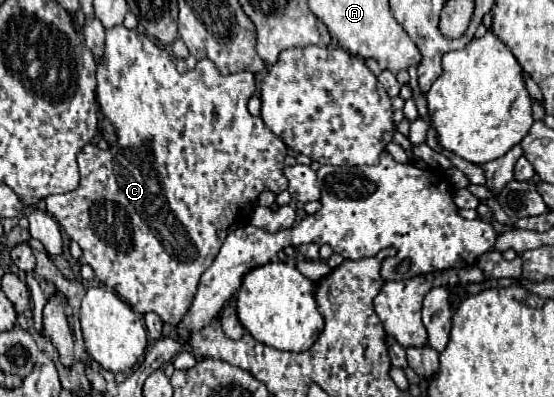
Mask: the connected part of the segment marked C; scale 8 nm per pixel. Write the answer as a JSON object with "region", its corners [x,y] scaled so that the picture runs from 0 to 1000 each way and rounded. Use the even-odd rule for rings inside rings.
{"region":[[[209,63],[199,68],[191,78],[191,108],[188,108],[188,139],[177,154],[177,179],[173,179],[173,254],[181,264],[181,280],[188,285],[188,295],[199,300],[199,310],[206,315],[206,325],[213,330],[213,365],[202,375],[177,375],[173,365],[155,365],[144,385],[141,385],[141,416],[144,416],[144,466],[141,476],[126,481],[126,486],[112,486],[112,491],[90,491],[87,496],[87,537],[94,547],[105,552],[108,572],[119,582],[119,592],[137,607],[152,642],[152,662],[159,662],[177,708],[202,723],[224,758],[231,758],[231,768],[249,783],[249,788],[282,788],[292,809],[307,814],[307,819],[321,819],[325,804],[332,798],[332,788],[339,783],[361,693],[383,668],[386,647],[394,642],[412,582],[430,562],[430,567],[444,567],[448,562],[448,537],[458,531],[462,521],[462,501],[473,481],[487,476],[495,486],[509,486],[520,471],[520,456],[513,451],[513,395],[516,395],[516,365],[502,340],[491,340],[491,330],[484,330],[484,320],[477,315],[473,295],[458,295],[448,285],[448,254],[462,229],[458,214],[458,184],[455,179],[437,179],[437,184],[422,184],[422,189],[397,189],[397,179],[390,174],[390,164],[375,149],[357,154],[350,179],[339,179],[332,189],[325,189],[318,179],[318,164],[307,144],[307,134],[285,113],[278,113],[267,93],[253,88],[245,73],[227,73],[224,63]]]}

